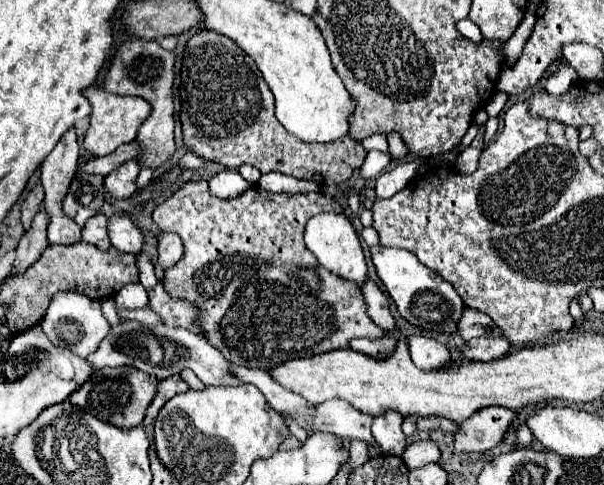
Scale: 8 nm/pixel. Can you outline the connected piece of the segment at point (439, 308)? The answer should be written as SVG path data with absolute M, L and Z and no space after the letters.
M375 245L371 247L371 259L387 293L399 307L401 317L421 327L423 331L437 331L437 333L457 331L457 321L463 313L463 301L455 293L455 289L445 279L441 279L441 275L425 267L411 251L397 247Z

